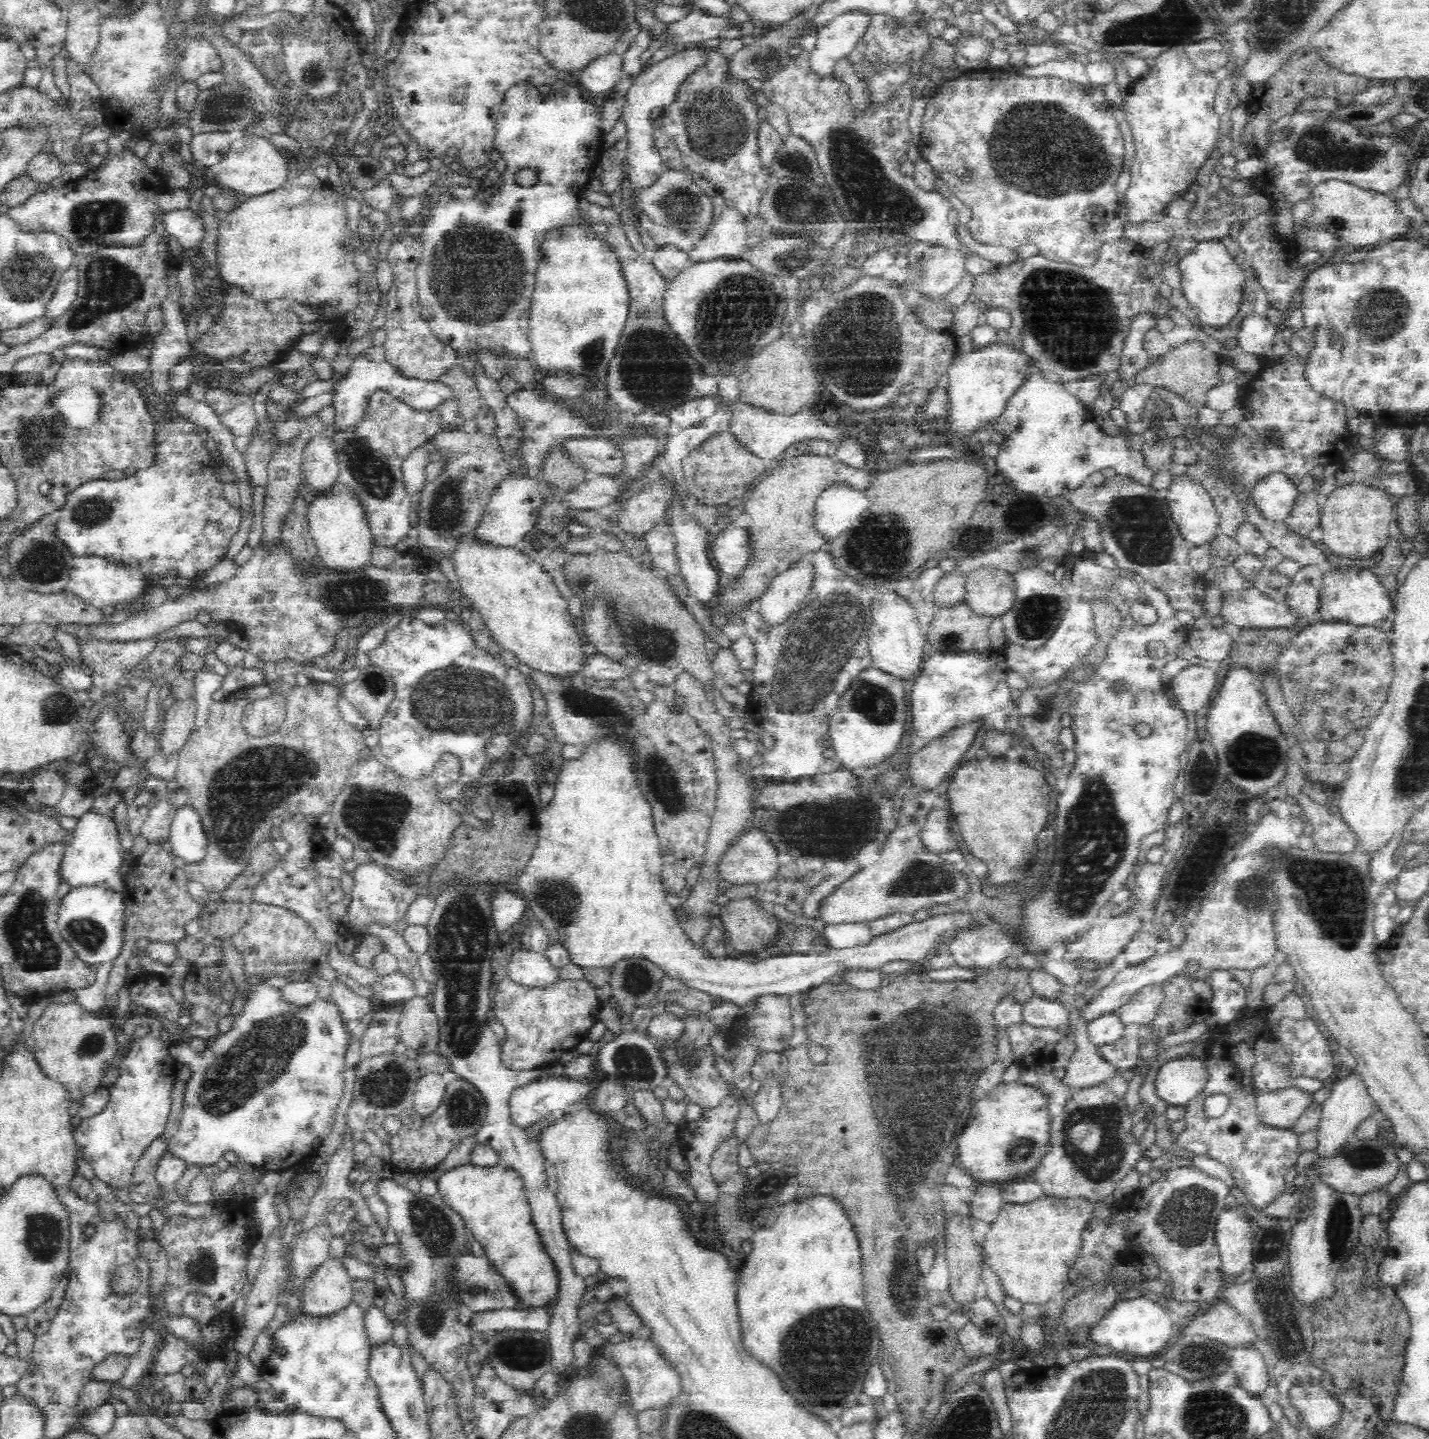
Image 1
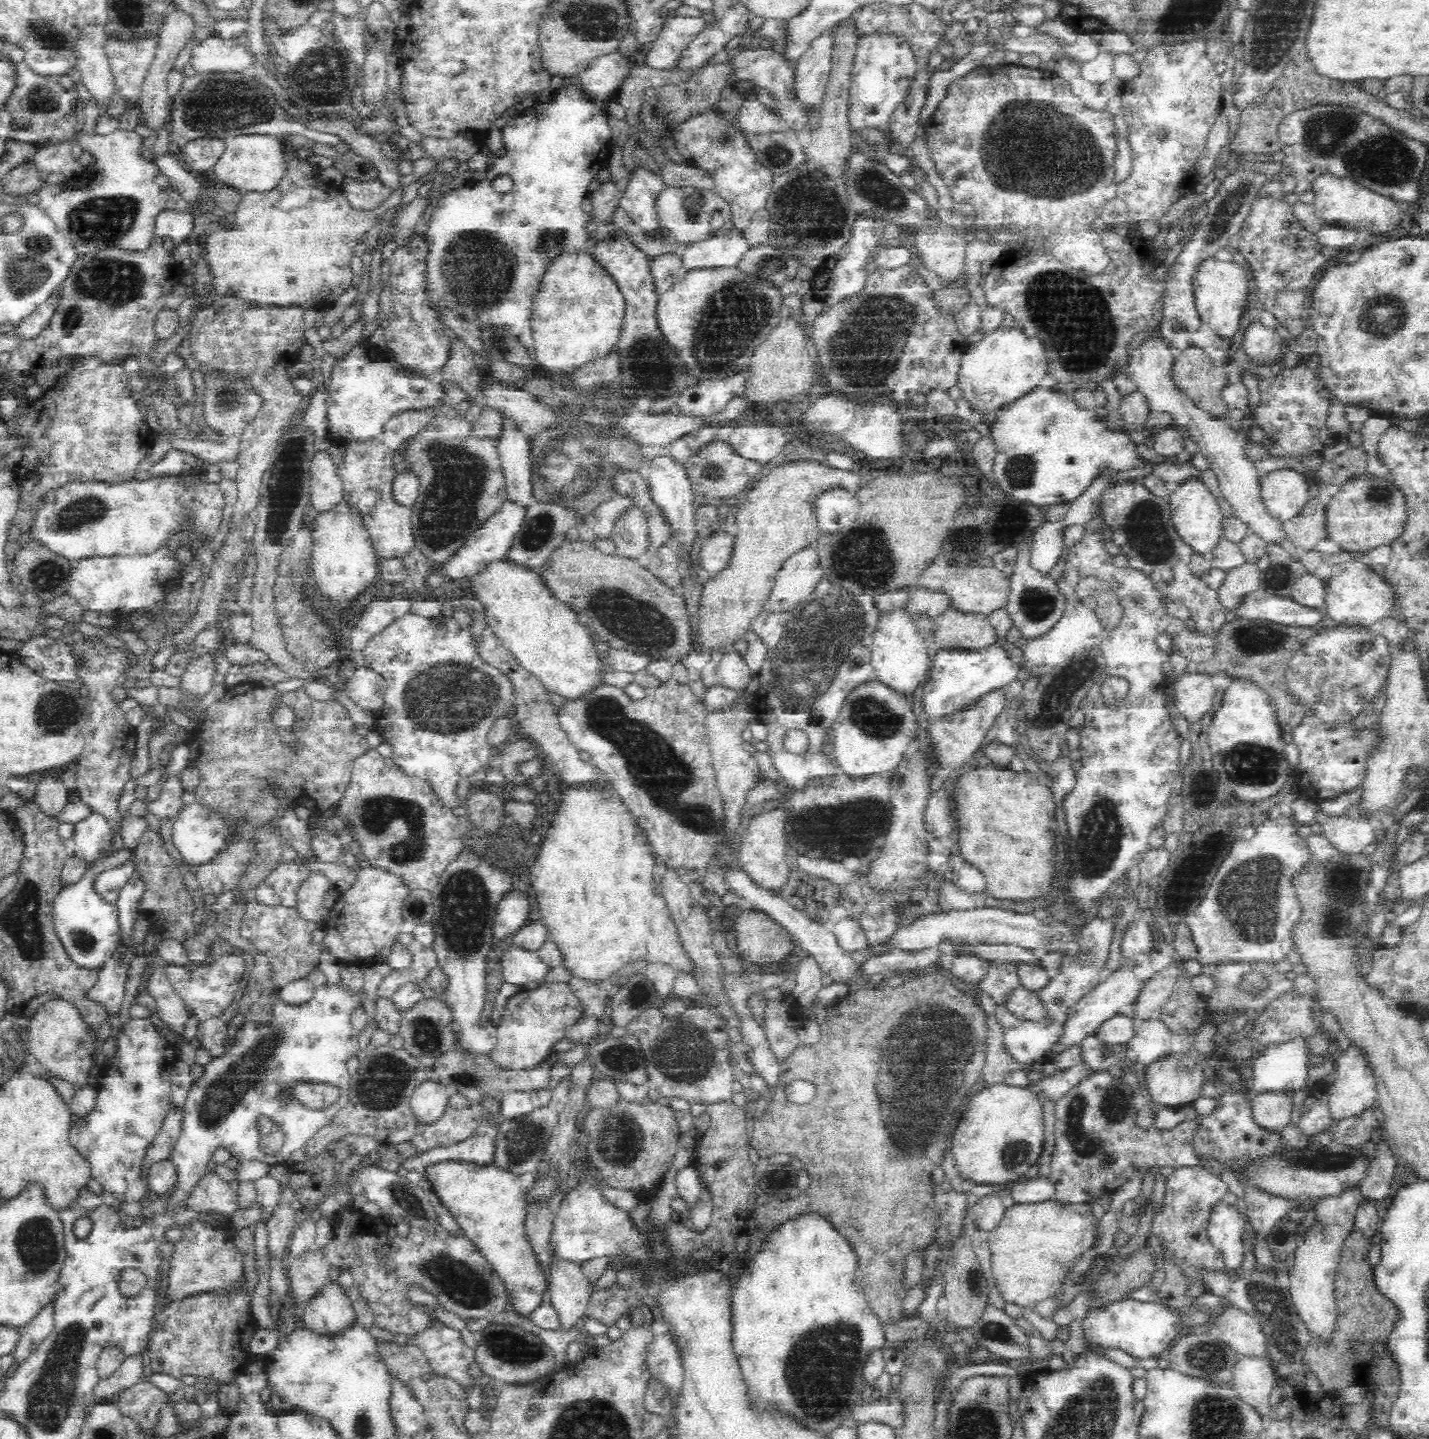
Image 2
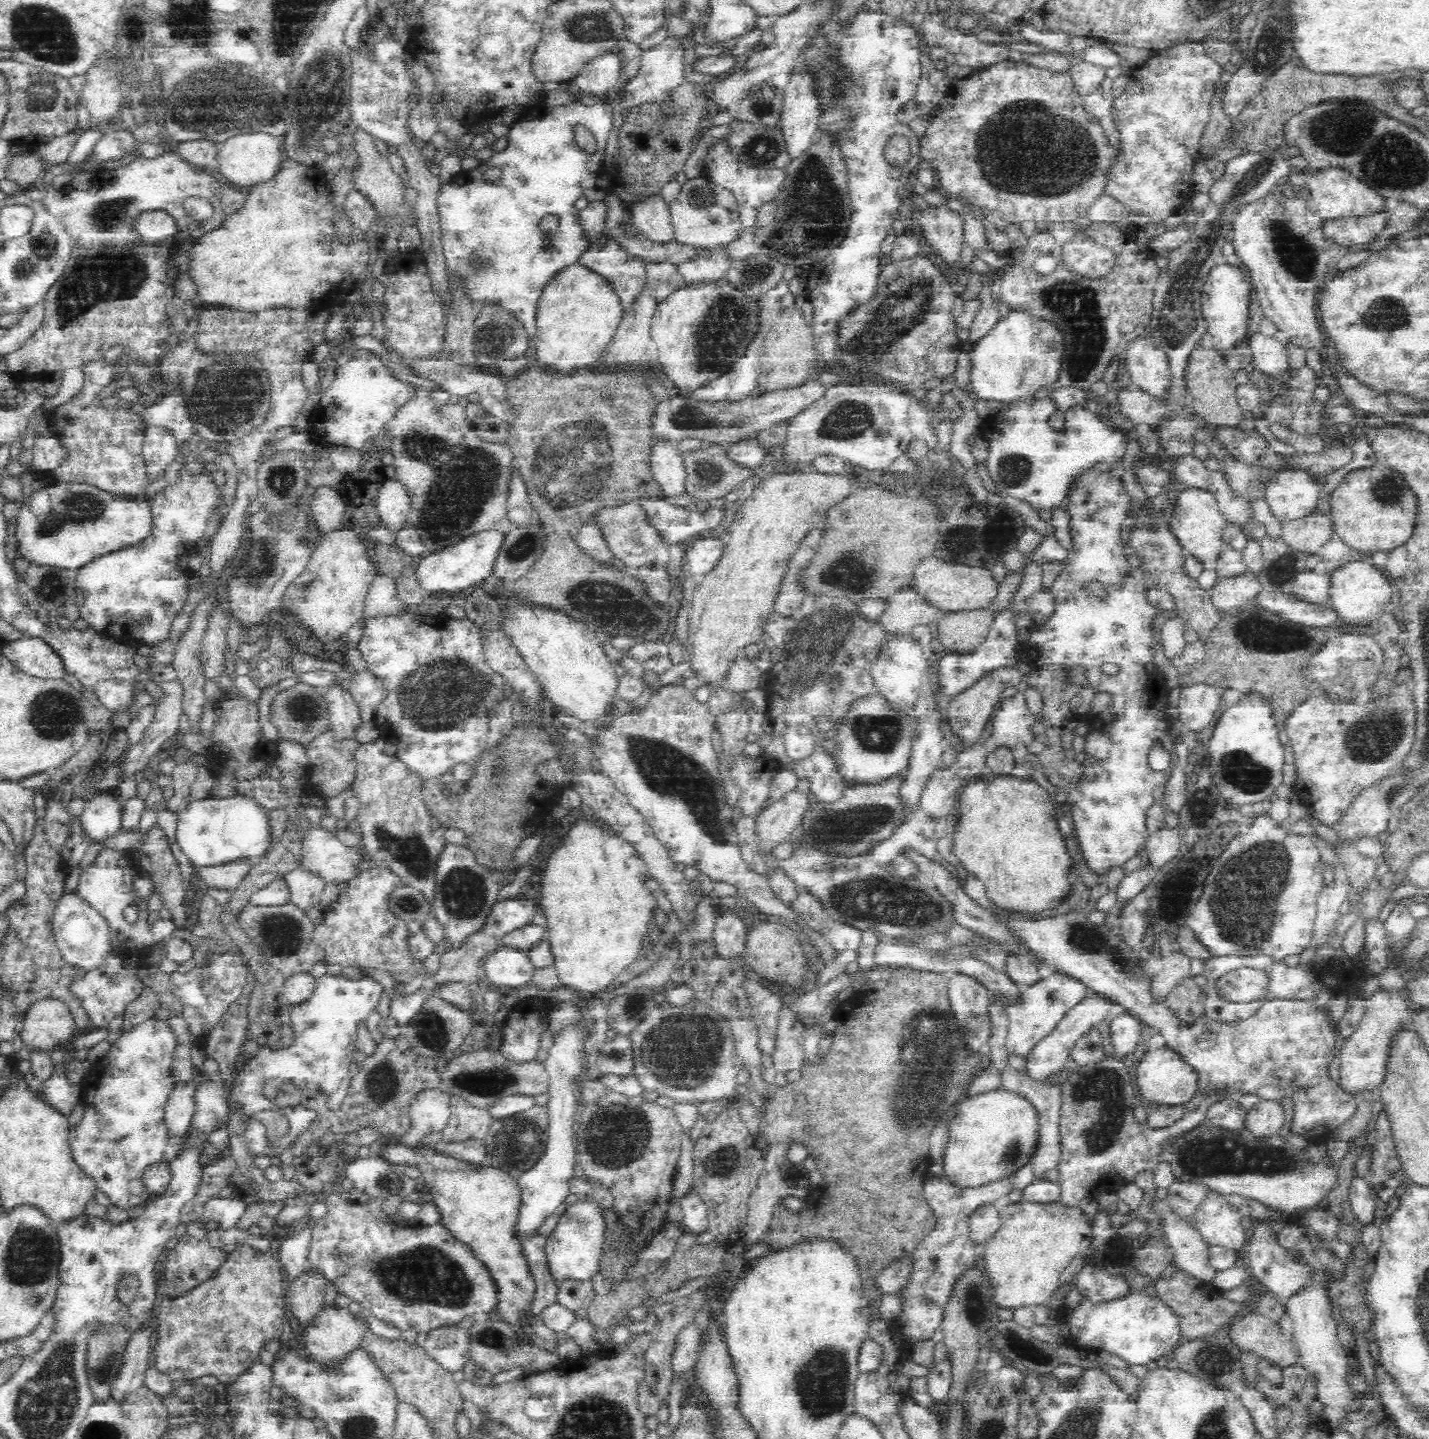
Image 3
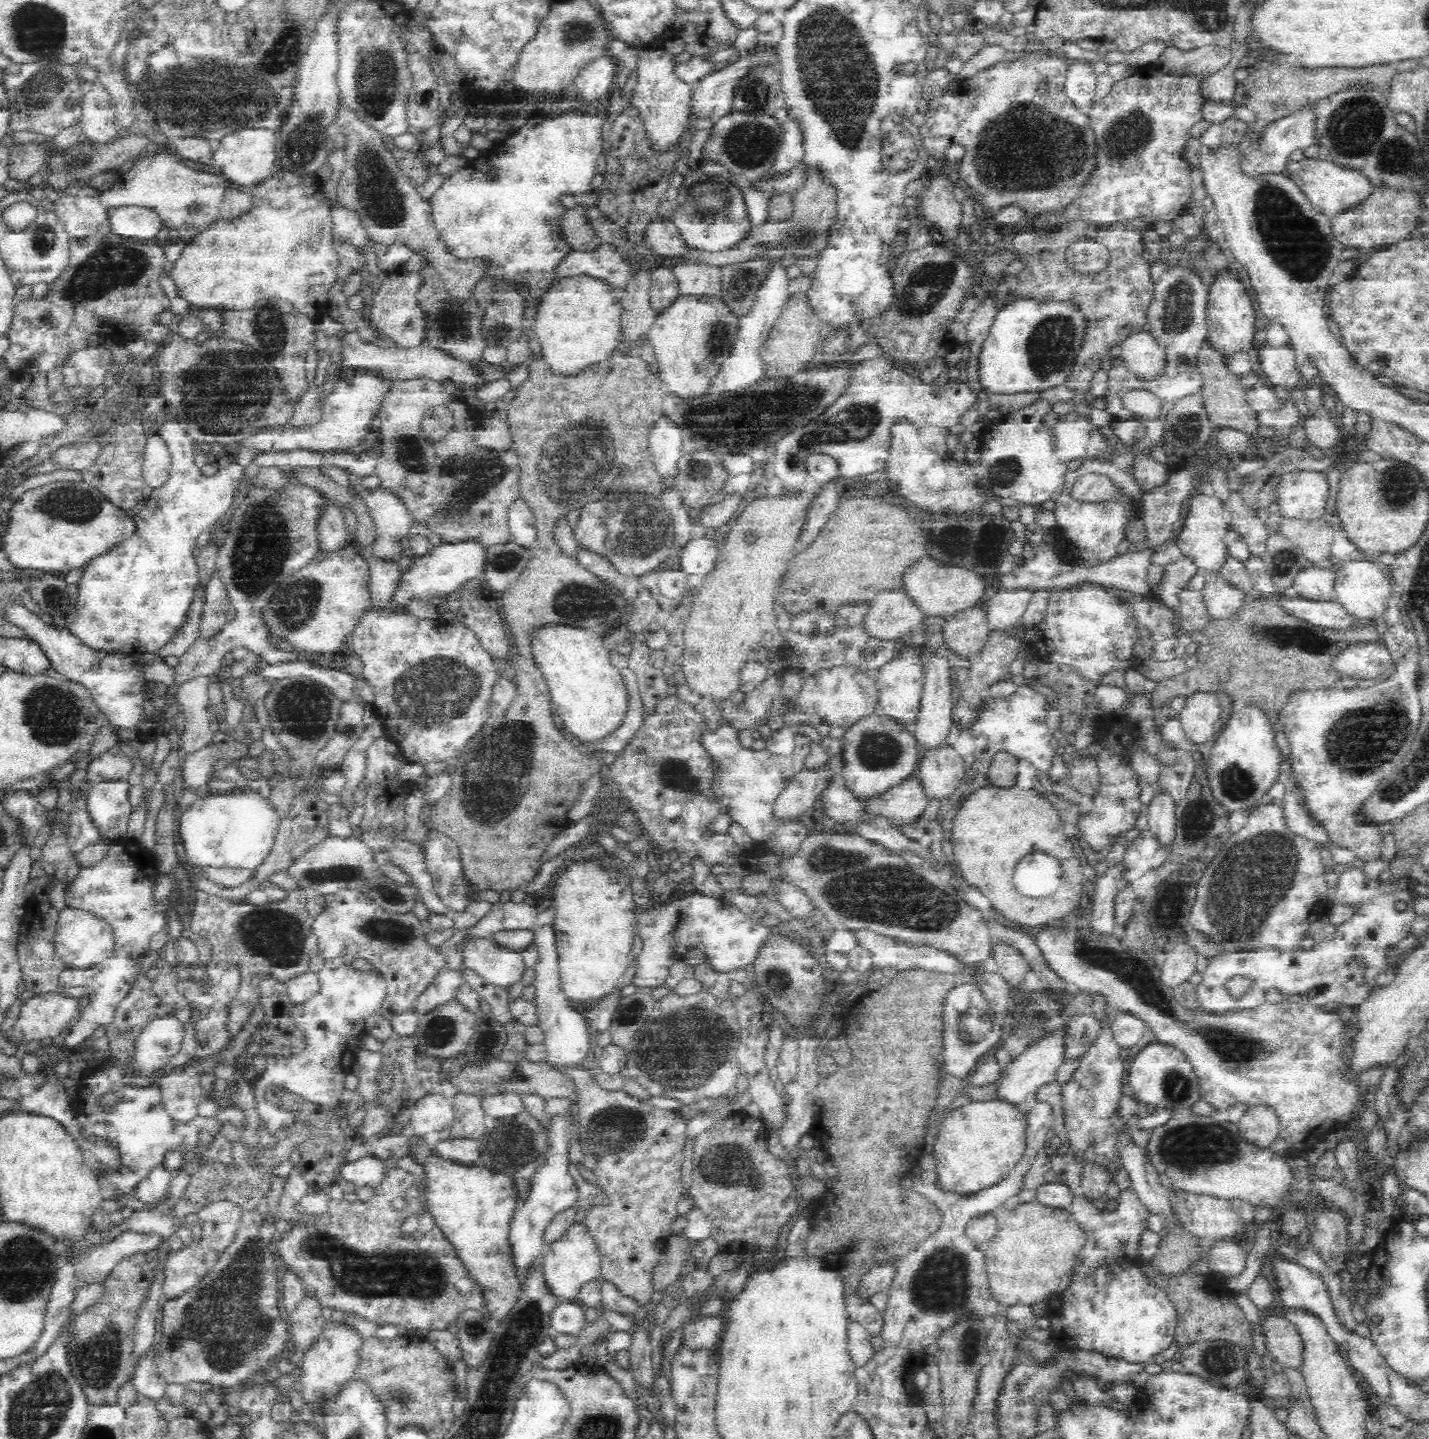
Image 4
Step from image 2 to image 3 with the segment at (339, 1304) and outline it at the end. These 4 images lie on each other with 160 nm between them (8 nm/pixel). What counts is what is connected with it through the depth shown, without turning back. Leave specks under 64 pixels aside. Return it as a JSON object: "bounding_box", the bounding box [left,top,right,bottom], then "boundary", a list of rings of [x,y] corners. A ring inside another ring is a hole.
{"bounding_box":[303,1303,367,1372],"boundary":[[[325,1303],[320,1314],[314,1318],[314,1322],[304,1330],[303,1347],[308,1353],[307,1360],[325,1372],[338,1368],[342,1364],[342,1360],[346,1360],[348,1356],[360,1349],[363,1334],[367,1329],[367,1325],[356,1319],[355,1314],[347,1308],[338,1308]]]}

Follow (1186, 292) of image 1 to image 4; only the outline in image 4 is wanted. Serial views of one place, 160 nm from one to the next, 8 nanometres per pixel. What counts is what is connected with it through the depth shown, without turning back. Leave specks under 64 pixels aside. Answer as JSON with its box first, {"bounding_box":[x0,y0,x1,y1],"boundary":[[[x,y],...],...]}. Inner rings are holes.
{"bounding_box":[1207,270,1254,364],"boundary":[[[1225,270],[1210,286],[1207,296],[1207,342],[1217,350],[1228,364],[1228,360],[1238,352],[1250,352],[1254,348],[1254,307],[1244,285],[1236,278],[1234,270]]]}

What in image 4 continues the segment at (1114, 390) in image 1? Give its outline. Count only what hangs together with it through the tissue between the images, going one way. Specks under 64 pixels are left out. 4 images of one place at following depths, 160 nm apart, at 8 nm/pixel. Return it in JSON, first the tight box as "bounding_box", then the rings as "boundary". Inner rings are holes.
{"bounding_box":[1196,342,1260,437],"boundary":[[[1208,342],[1204,343],[1199,350],[1196,368],[1200,369],[1202,375],[1203,388],[1201,393],[1203,394],[1204,407],[1206,407],[1210,422],[1215,428],[1234,429],[1242,434],[1257,437],[1256,432],[1260,428],[1258,414],[1248,405],[1247,392],[1242,387],[1240,377],[1230,372],[1223,356],[1217,350],[1214,350]]]}

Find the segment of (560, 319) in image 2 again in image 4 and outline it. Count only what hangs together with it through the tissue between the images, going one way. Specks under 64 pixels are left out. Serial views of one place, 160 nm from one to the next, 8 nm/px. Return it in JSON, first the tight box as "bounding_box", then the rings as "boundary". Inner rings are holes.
{"bounding_box":[532,276,622,376],"boundary":[[[574,276],[556,282],[542,296],[532,327],[541,346],[541,356],[554,374],[576,376],[616,352],[622,334],[621,295],[622,291],[603,280]]]}

